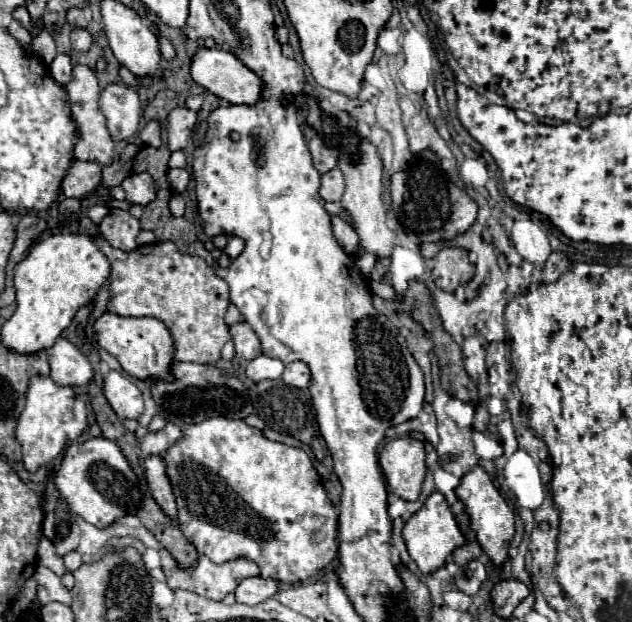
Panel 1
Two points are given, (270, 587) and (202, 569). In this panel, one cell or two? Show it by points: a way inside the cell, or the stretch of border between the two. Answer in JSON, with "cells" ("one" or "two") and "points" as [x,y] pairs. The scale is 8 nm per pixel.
{"cells":"two","points":[[234,593],[236,587],[239,586],[239,584],[243,580],[245,580],[245,578],[252,578],[260,575]]}

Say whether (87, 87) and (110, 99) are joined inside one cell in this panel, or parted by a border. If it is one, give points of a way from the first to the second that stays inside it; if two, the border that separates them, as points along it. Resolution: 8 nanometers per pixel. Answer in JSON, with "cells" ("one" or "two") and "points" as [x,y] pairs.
{"cells":"two","points":[[102,89],[99,108],[105,115],[106,127],[111,138],[117,143]]}

